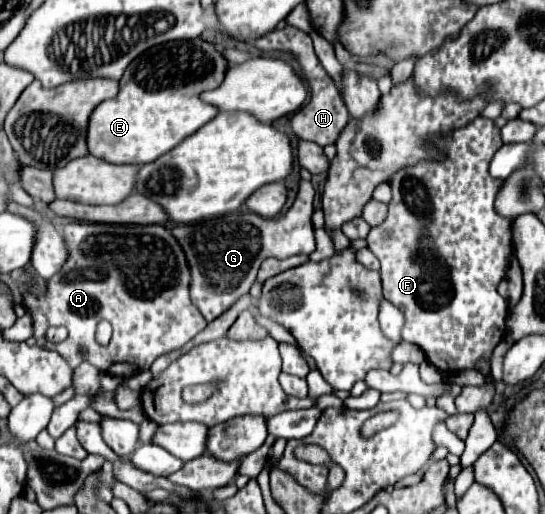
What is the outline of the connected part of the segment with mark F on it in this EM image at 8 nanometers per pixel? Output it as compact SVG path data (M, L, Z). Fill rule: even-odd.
M476 118L452 134L432 134L428 138L434 148L444 154L442 160L420 160L392 174L388 214L382 224L370 230L366 242L370 252L380 260L384 296L402 310L406 322L402 340L416 344L426 352L430 364L440 372L458 372L474 368L476 360L490 358L494 346L506 332L508 304L496 292L504 280L510 254L513 251L512 228L514 218L496 212L496 194L502 180L492 178L488 172L494 152L502 146L500 130L488 118Z

